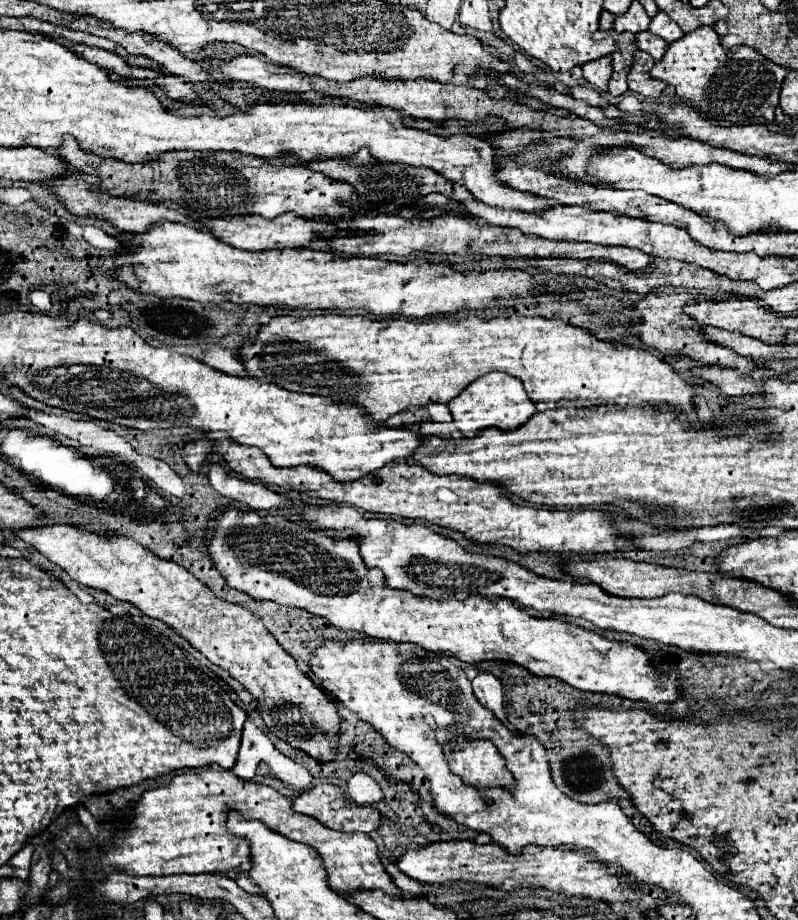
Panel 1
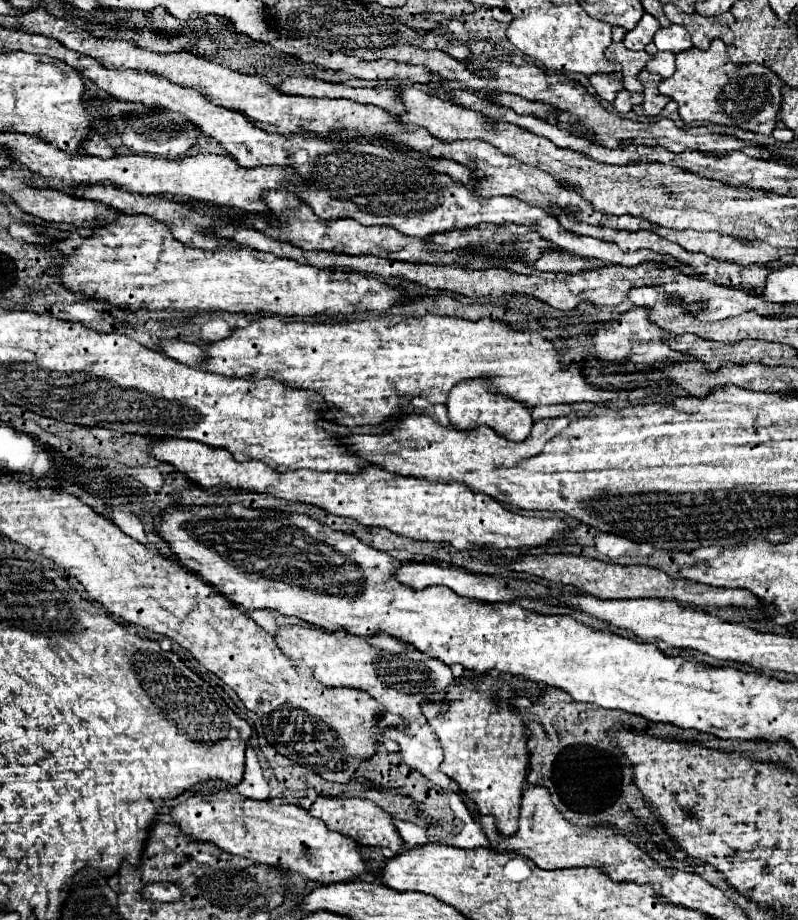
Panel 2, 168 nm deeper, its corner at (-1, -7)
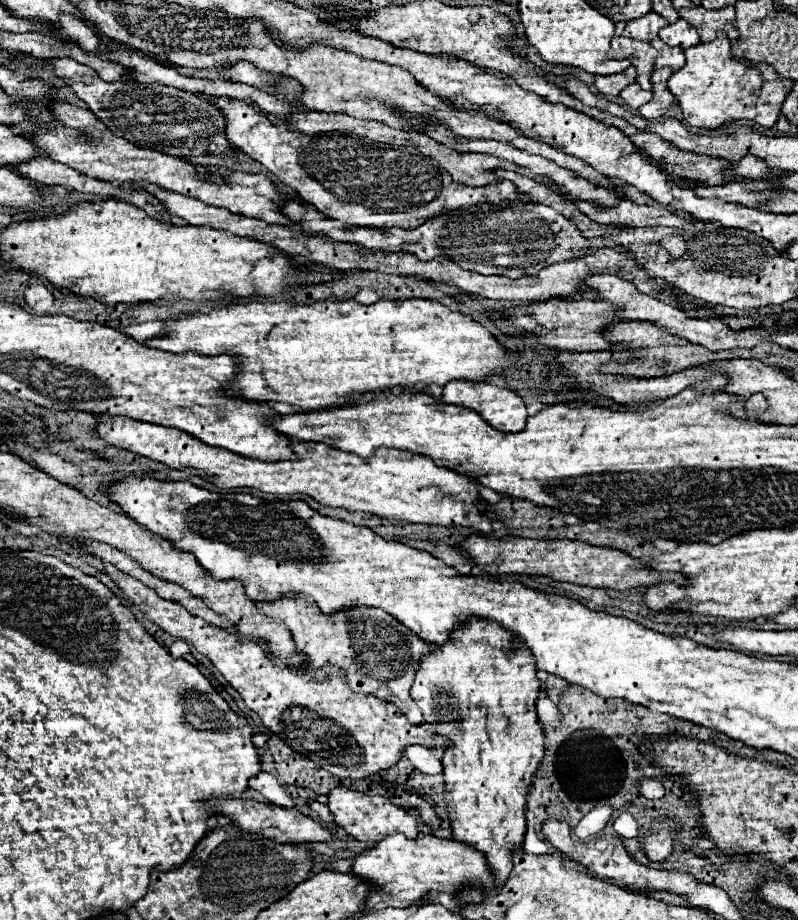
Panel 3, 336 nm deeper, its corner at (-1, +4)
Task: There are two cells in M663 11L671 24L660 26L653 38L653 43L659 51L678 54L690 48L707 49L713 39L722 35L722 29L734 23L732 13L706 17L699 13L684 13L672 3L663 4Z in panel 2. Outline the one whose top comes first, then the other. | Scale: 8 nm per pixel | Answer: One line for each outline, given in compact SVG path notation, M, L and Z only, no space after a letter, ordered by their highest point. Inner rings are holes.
M672 3L663 4L663 11L671 24L683 25L689 32L690 40L697 49L707 49L713 39L722 35L722 29L734 23L735 17L732 13L721 13L721 15L706 17L699 13L684 13L679 7Z
M670 24L668 27L660 26L653 38L653 43L659 51L668 51L678 54L693 47L689 32L683 25Z

